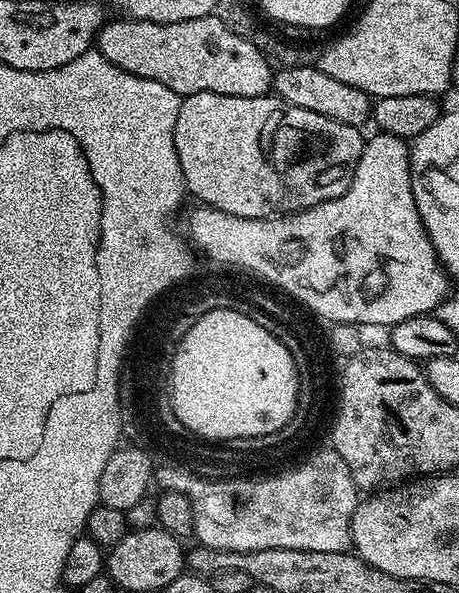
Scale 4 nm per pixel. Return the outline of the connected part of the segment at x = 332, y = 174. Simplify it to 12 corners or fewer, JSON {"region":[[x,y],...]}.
{"region":[[187,94],[201,206],[275,217],[338,199],[366,137],[281,97]]}

